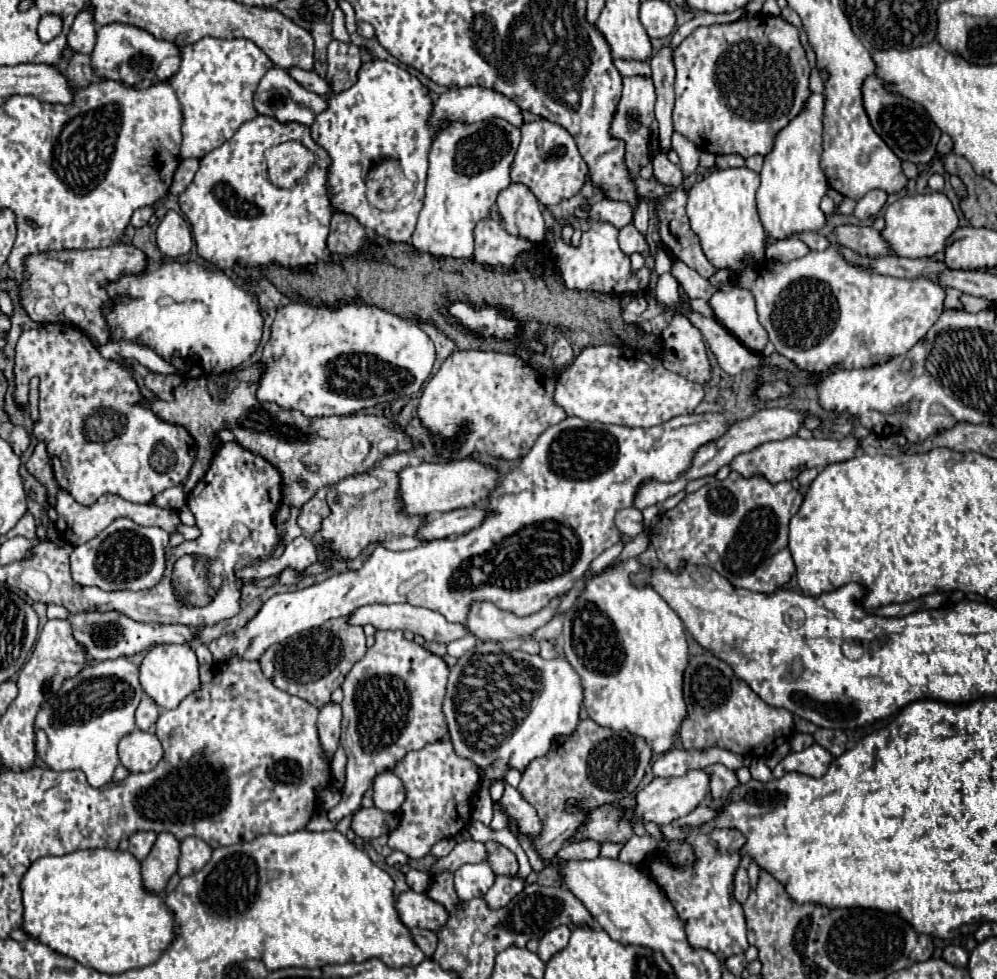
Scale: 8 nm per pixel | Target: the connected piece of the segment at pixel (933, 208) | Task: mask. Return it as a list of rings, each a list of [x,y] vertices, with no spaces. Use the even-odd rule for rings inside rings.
[[[942,192],[904,196],[892,202],[884,212],[884,222],[884,240],[890,244],[896,256],[904,258],[926,258],[942,252],[946,248],[946,238],[958,228],[958,216]]]

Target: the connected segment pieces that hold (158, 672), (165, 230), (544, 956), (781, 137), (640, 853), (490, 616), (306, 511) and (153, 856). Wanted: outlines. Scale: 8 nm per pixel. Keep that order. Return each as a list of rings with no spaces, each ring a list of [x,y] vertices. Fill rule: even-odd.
[[[162,644],[148,650],[140,666],[140,684],[144,692],[164,710],[176,708],[188,694],[196,692],[200,686],[198,678],[198,660],[194,650],[187,644]]]
[[[168,210],[156,230],[156,242],[164,256],[176,258],[176,256],[188,254],[192,246],[190,224],[184,220],[182,214]]]
[[[558,926],[554,930],[550,930],[548,934],[542,936],[540,940],[540,948],[538,948],[538,956],[542,962],[548,962],[554,954],[562,952],[568,944],[570,938],[570,928],[568,926]]]
[[[812,92],[808,100],[804,102],[804,112],[788,122],[786,128],[782,128],[776,134],[774,148],[764,156],[764,166],[760,172],[762,184],[756,194],[758,202],[758,214],[764,224],[764,230],[768,236],[784,240],[792,232],[804,232],[804,230],[818,230],[824,226],[824,212],[820,210],[820,200],[828,192],[828,184],[824,178],[824,172],[820,168],[820,154],[822,154],[822,114],[824,114],[824,96]]]
[[[632,836],[620,850],[620,860],[628,864],[638,864],[646,860],[646,854],[650,850],[658,848],[656,840],[652,836]]]
[[[556,596],[544,606],[540,612],[532,616],[516,616],[512,612],[504,612],[496,608],[492,602],[476,602],[468,610],[468,628],[474,636],[482,640],[520,640],[528,638],[536,628],[544,626],[558,610],[558,604],[564,596]]]
[[[312,498],[310,502],[306,502],[302,508],[300,508],[300,514],[298,514],[298,526],[308,534],[308,536],[314,536],[316,532],[320,532],[320,524],[322,520],[330,516],[330,508],[328,508],[328,502],[326,500],[318,500],[318,498]]]
[[[160,832],[150,854],[142,860],[142,880],[150,892],[160,894],[178,868],[180,842],[170,832]]]

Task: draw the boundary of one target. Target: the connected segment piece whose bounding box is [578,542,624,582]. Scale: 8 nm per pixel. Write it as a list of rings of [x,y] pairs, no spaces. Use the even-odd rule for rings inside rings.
[[[618,542],[618,544],[614,544],[612,548],[608,548],[608,550],[604,550],[596,560],[592,560],[592,564],[590,564],[590,568],[588,568],[588,572],[578,580],[578,582],[584,582],[592,572],[602,572],[620,552],[622,552],[622,548],[624,548],[624,544],[622,542]]]

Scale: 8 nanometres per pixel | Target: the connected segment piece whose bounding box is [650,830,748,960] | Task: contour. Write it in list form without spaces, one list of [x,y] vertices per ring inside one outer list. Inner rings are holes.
[[[710,830],[708,834],[706,832],[698,832],[696,838],[692,840],[692,844],[696,848],[696,854],[698,854],[698,862],[694,864],[694,868],[690,868],[690,870],[674,868],[664,856],[658,856],[656,860],[650,862],[650,872],[652,872],[654,880],[658,882],[658,886],[662,886],[662,890],[670,898],[672,906],[676,908],[678,916],[686,922],[686,934],[688,934],[690,944],[694,948],[706,948],[706,950],[710,950],[720,960],[726,960],[726,958],[730,958],[734,954],[740,954],[740,952],[748,950],[744,912],[742,912],[742,906],[732,896],[734,870],[740,864],[740,848],[742,848],[744,842],[746,842],[746,838],[738,830]]]

